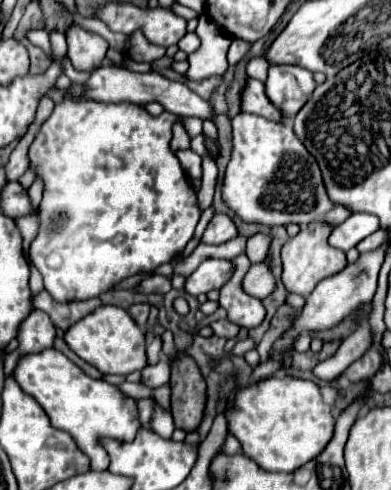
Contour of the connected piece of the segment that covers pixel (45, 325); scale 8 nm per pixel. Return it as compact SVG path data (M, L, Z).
M32 310L22 326L18 326L18 350L20 354L28 354L28 352L40 352L44 348L50 348L54 342L56 330L54 324L50 322L50 318L42 312L42 310Z

